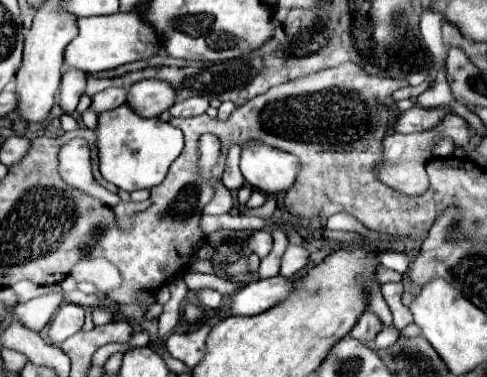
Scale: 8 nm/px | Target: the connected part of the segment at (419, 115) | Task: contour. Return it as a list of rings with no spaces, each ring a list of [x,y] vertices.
[[[414,105],[412,109],[400,113],[396,123],[392,125],[394,133],[416,133],[416,131],[426,131],[438,125],[442,117],[446,117],[450,109],[424,109],[420,105]]]

